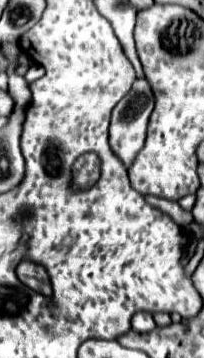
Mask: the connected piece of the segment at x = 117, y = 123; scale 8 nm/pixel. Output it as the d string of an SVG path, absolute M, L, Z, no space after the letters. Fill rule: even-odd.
M137 77L131 91L117 103L111 115L109 127L109 145L121 161L129 167L133 157L145 143L147 121L153 111L155 97L151 85L145 77Z

